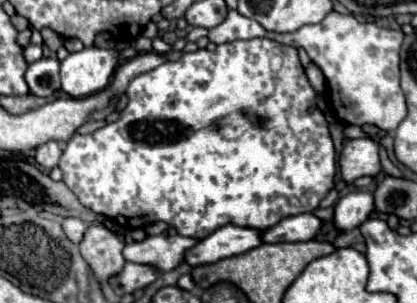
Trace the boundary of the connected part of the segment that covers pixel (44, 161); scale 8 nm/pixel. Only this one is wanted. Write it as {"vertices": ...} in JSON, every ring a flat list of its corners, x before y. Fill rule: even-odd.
{"vertices":[[50,141,50,143,44,143,36,149,36,161,44,167,44,169,52,169,58,165,60,161,60,155,62,155,62,149,56,141]]}

